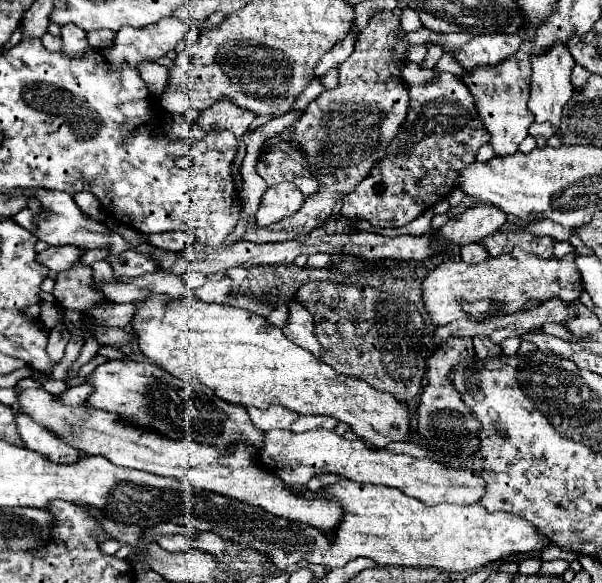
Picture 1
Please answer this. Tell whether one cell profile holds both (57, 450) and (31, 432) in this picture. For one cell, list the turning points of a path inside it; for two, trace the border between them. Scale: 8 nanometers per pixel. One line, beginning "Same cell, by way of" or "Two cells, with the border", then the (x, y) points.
Same cell, by way of (44, 440)

